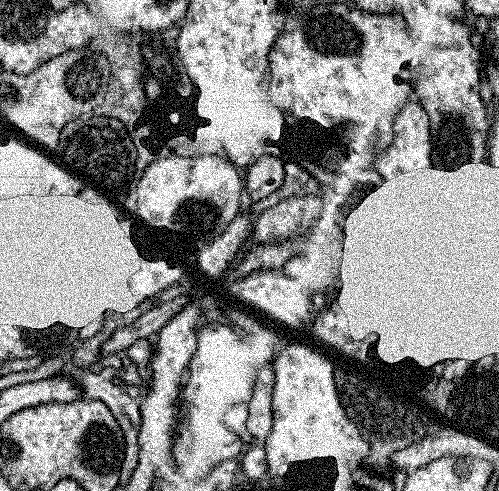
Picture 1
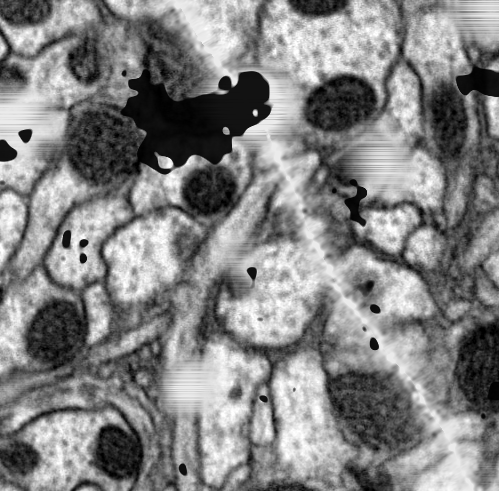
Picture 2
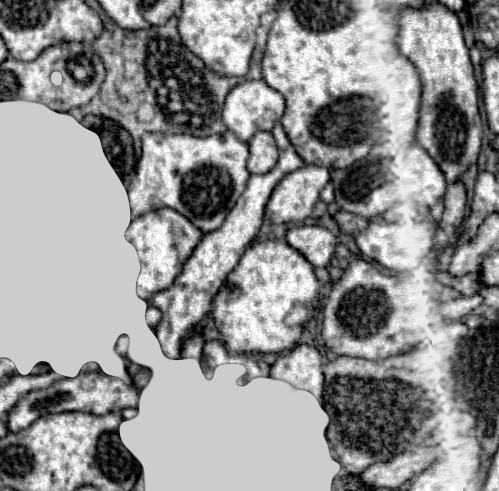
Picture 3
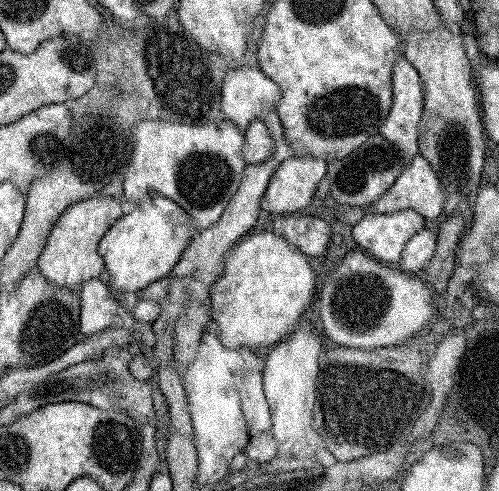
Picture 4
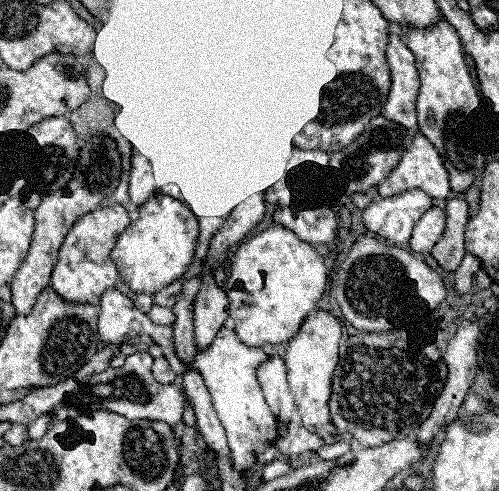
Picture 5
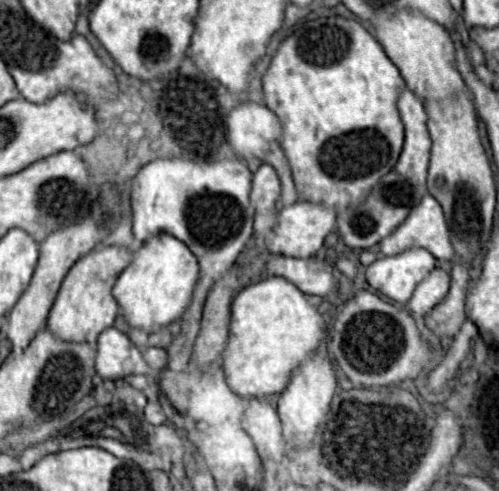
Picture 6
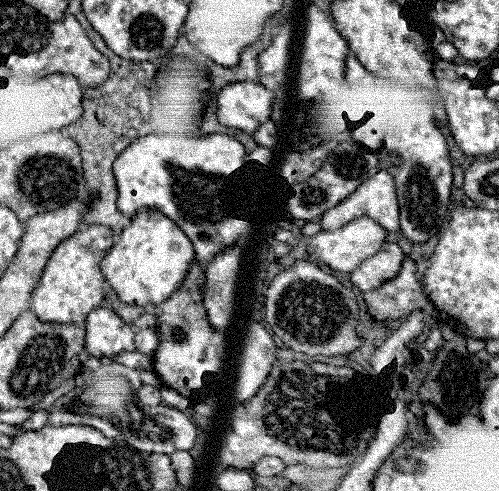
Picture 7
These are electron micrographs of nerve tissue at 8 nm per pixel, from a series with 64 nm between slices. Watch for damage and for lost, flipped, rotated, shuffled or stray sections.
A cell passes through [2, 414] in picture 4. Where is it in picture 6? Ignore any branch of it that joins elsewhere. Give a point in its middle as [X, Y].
[35, 454]

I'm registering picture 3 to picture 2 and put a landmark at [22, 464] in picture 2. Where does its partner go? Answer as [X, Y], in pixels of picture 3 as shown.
[20, 467]

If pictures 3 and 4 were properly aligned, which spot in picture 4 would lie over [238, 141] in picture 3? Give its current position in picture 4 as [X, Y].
[236, 131]

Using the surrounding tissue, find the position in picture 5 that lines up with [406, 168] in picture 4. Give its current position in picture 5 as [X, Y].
[410, 149]

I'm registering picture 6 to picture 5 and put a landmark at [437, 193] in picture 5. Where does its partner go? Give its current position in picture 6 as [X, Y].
[441, 255]

